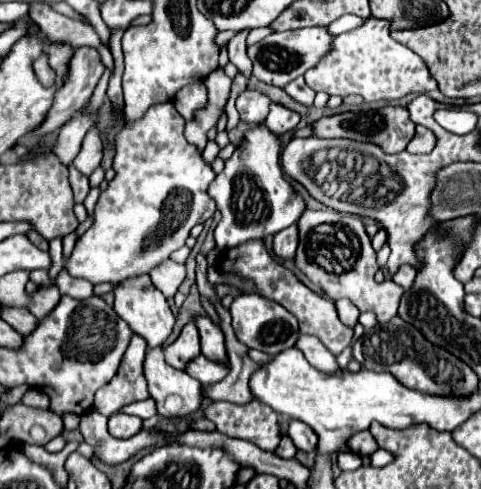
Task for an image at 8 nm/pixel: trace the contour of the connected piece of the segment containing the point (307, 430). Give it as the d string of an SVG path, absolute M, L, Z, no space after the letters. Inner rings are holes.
M291 421L289 423L289 437L293 439L293 443L297 445L297 449L309 453L313 449L317 449L317 441L319 437L311 431L311 427L307 427L305 423L299 421Z

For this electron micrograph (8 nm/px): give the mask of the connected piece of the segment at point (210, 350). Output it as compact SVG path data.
M197 317L195 325L199 329L201 335L201 351L207 359L213 359L217 363L227 363L229 367L229 357L227 357L227 349L225 349L225 335L223 331L213 325L213 321L209 317Z

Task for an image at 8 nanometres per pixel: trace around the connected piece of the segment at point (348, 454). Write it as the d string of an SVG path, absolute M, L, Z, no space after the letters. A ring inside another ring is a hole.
M343 451L343 453L339 453L337 463L339 463L339 467L341 467L343 471L355 471L355 469L359 469L359 467L363 465L361 457L355 455L353 451Z

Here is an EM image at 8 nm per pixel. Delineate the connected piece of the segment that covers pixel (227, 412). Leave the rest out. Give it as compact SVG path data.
M257 399L245 405L217 401L203 411L205 417L213 421L217 431L221 431L223 435L247 439L265 451L275 451L281 441L277 413Z

